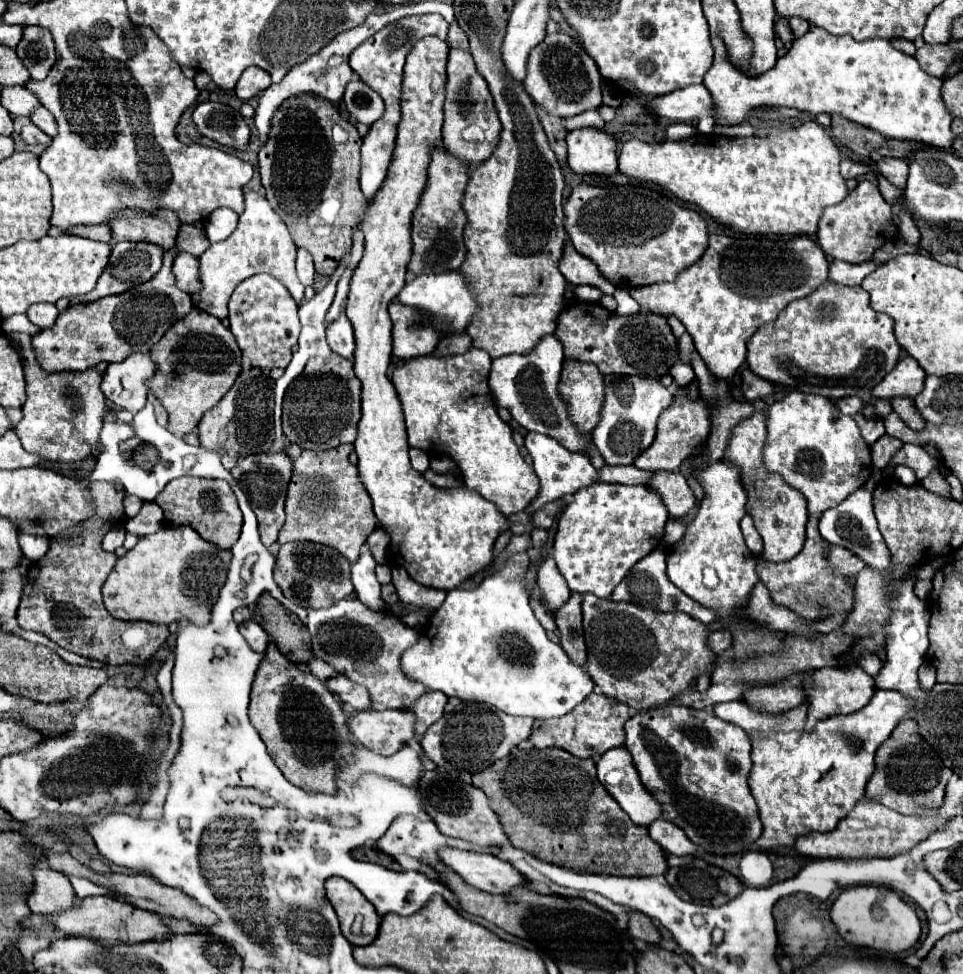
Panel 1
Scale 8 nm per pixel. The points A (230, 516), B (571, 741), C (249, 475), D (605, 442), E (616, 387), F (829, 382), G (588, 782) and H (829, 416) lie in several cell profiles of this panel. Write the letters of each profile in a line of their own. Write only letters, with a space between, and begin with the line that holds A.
A
B
C
D E
F
G
H

